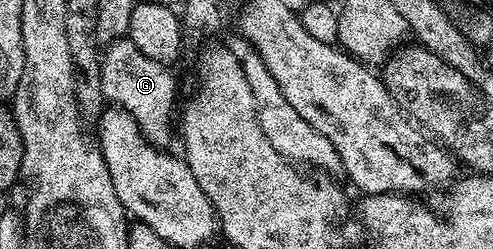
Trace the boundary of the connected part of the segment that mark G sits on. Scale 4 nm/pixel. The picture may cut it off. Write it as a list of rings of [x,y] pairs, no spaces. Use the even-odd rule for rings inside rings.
[[[130,38],[110,41],[101,56],[104,101],[133,114],[143,137],[156,146],[167,146],[171,140],[171,111],[175,108],[175,80],[171,72],[168,65],[153,62],[149,54],[137,50]]]

